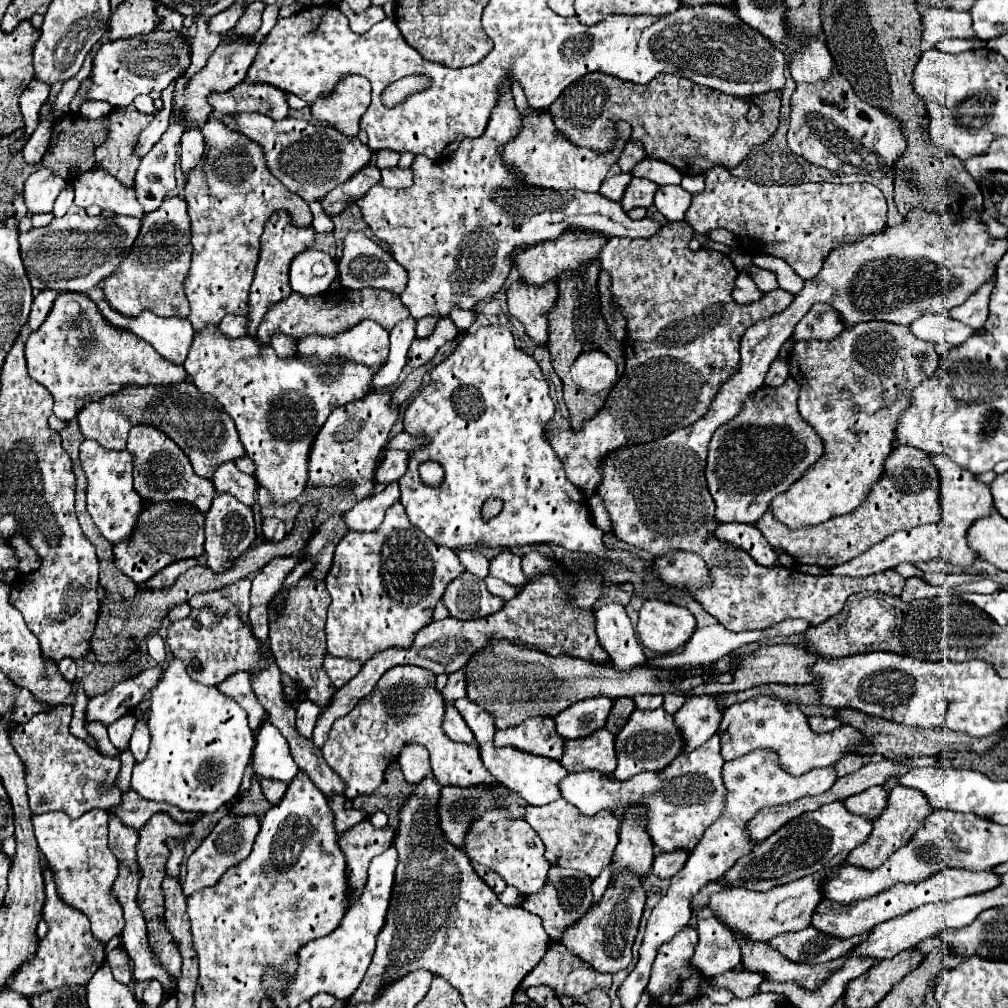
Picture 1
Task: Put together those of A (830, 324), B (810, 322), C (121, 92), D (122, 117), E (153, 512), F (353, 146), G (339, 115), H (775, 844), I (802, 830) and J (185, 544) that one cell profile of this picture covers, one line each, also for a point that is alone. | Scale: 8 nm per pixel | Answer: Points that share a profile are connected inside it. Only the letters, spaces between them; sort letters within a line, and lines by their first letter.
A B
C
D
E J
F
G
H I

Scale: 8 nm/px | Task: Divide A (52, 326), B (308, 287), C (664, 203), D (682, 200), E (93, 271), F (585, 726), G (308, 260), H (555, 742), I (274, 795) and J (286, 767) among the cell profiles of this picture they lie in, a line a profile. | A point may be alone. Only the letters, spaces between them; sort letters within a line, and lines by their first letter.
A
B G
C D
E
F
H
I
J

